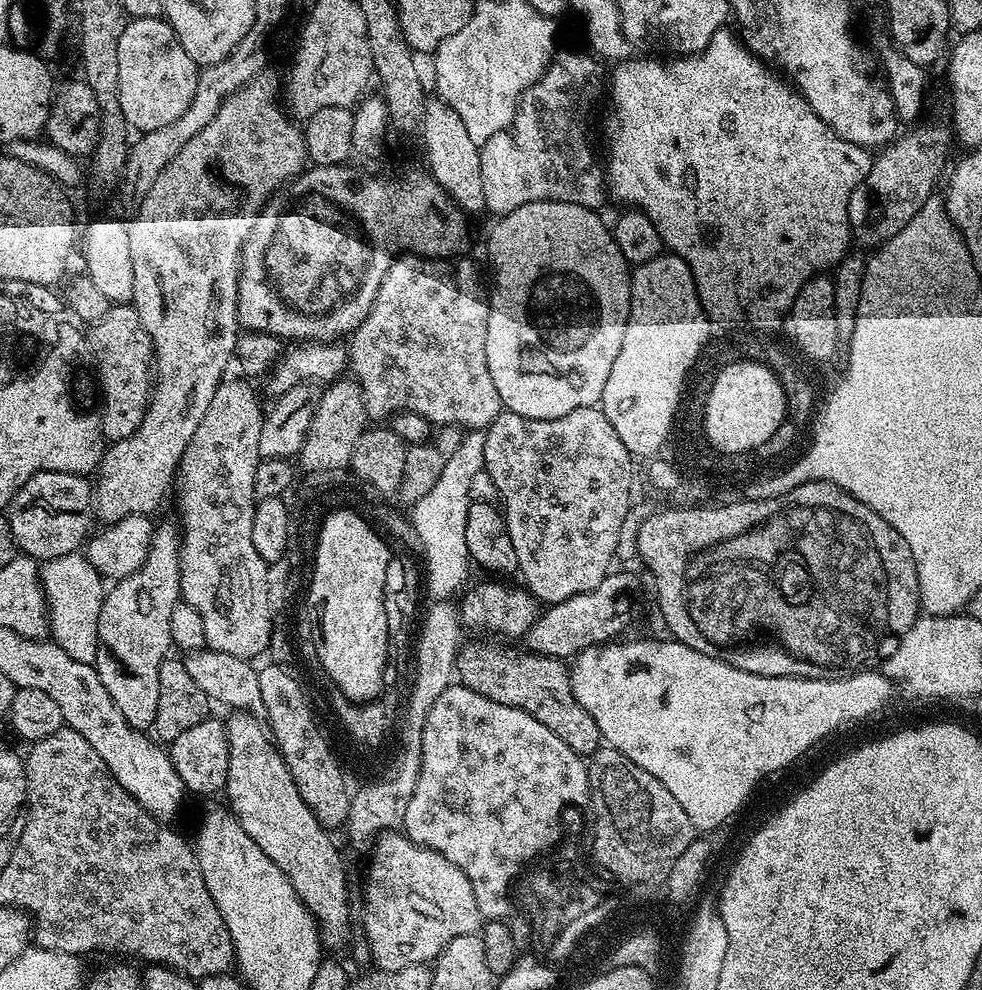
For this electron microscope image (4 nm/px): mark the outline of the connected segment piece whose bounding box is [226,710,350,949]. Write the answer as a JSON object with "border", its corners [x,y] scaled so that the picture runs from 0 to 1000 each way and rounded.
{"border":[[[243,717],[231,724],[232,791],[231,815],[239,822],[244,836],[283,875],[283,879],[295,891],[299,903],[310,914],[311,921],[322,930],[329,957],[346,958],[355,953],[354,885],[350,882],[350,869],[337,848],[335,837],[327,834],[324,826],[312,814],[303,794],[289,773],[285,761],[270,732],[260,722]]]}

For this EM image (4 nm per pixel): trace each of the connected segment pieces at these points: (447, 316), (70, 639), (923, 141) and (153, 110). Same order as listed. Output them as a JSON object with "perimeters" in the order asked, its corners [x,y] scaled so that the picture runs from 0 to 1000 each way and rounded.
{"perimeters":[[[[411,257],[399,264],[399,268],[393,273],[385,295],[377,309],[373,321],[358,336],[353,344],[354,368],[357,379],[367,389],[367,397],[371,403],[371,409],[376,421],[391,420],[398,421],[404,416],[421,416],[429,419],[441,430],[463,430],[469,434],[493,434],[508,420],[511,409],[507,402],[507,394],[503,391],[503,384],[499,382],[499,372],[495,370],[495,321],[497,320],[497,305],[495,302],[495,291],[489,288],[489,279],[485,271],[473,261],[433,261],[423,257]]],[[[80,557],[46,567],[41,574],[41,589],[49,612],[52,645],[75,667],[97,672],[100,621],[108,601],[105,583],[92,572],[89,561]]],[[[937,125],[926,133],[918,132],[895,151],[881,185],[871,190],[863,205],[864,229],[871,245],[873,243],[885,251],[895,249],[914,236],[939,210],[943,200],[952,195],[953,184],[965,158],[965,148],[969,141],[971,145],[966,126],[961,125]]],[[[162,16],[131,19],[124,38],[120,38],[120,103],[124,103],[128,123],[140,134],[178,123],[193,107],[203,78],[204,69],[185,51],[185,42],[181,42],[170,19]]]]}

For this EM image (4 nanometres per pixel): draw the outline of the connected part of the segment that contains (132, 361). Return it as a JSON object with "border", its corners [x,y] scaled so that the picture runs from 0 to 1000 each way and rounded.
{"border":[[[133,306],[114,307],[108,321],[104,321],[89,332],[88,352],[91,352],[96,359],[102,360],[102,365],[98,368],[98,376],[102,379],[102,400],[106,403],[106,409],[100,413],[102,439],[110,446],[132,442],[132,438],[136,438],[136,434],[141,434],[141,430],[147,424],[147,416],[151,413],[151,402],[157,391],[157,376],[153,371],[157,364],[155,343],[149,337]]]}

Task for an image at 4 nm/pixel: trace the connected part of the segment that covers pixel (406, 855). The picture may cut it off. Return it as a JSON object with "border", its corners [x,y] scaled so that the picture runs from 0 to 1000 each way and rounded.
{"border":[[[406,839],[388,843],[378,854],[378,859],[379,866],[375,869],[375,882],[371,885],[369,903],[370,932],[372,946],[376,949],[379,961],[379,973],[386,981],[403,982],[413,977],[435,975],[443,971],[445,964],[462,947],[480,945],[486,940],[491,926],[485,914],[483,899],[477,892],[470,892],[466,875],[450,867],[442,858],[423,853]]]}

